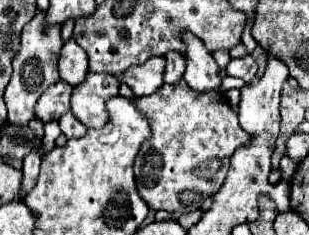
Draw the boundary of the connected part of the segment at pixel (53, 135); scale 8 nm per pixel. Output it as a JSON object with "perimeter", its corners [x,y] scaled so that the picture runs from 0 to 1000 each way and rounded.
{"perimeter":[[[162,515],[142,532],[139,626],[133,634],[136,685],[175,634],[178,596],[194,570],[197,553],[184,515]]]}

